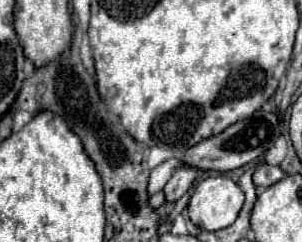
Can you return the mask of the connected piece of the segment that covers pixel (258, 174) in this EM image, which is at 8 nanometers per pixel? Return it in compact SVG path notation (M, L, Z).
M261 164L261 166L257 166L257 170L253 174L253 182L257 188L269 188L269 186L277 184L283 176L285 176L285 172L279 166Z

